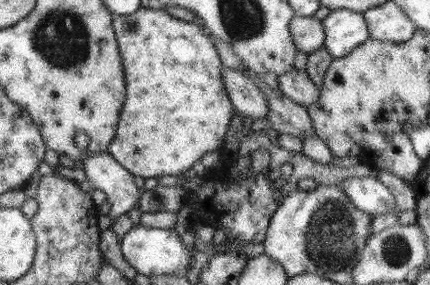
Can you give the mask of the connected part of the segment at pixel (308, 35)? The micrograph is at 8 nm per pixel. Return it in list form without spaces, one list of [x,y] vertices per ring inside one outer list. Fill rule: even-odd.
[[[295,16],[291,18],[289,29],[293,33],[293,41],[297,49],[305,53],[315,52],[325,44],[325,27],[321,20],[313,17]]]

